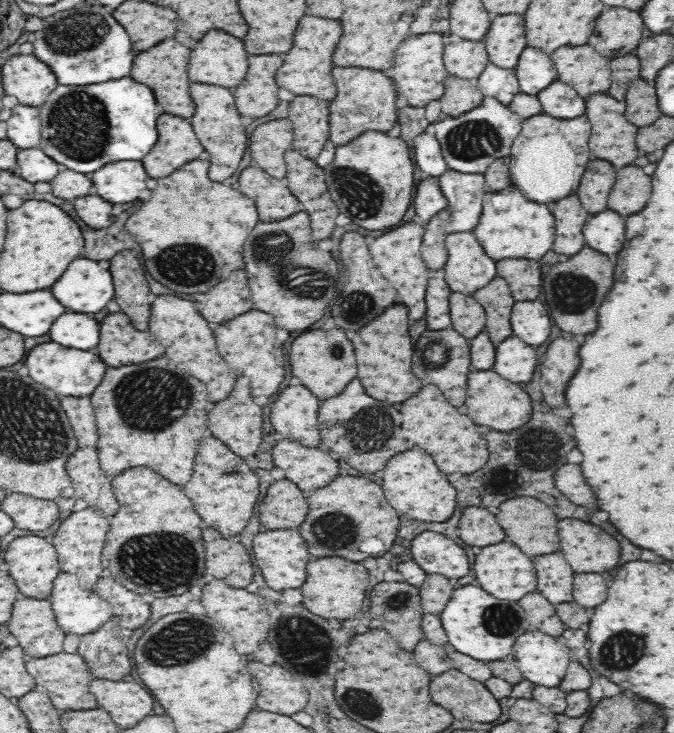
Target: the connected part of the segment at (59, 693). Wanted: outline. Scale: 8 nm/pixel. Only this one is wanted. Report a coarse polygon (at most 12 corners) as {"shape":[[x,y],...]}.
{"shape":[[78,653],[29,658],[27,672],[60,710],[96,708]]}

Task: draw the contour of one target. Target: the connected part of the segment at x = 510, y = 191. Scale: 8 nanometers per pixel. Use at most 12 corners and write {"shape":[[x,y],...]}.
{"shape":[[514,186],[484,196],[474,228],[492,260],[540,260],[554,242],[546,204]]}

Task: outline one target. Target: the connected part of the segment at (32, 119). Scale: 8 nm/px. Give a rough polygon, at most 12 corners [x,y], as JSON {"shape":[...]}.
{"shape":[[17,104],[7,120],[7,139],[19,149],[38,147],[36,107]]}

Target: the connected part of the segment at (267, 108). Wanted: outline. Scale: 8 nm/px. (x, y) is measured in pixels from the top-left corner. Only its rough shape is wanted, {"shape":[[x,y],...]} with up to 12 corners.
{"shape":[[278,54],[248,56],[234,90],[242,116],[260,118],[278,106]]}

